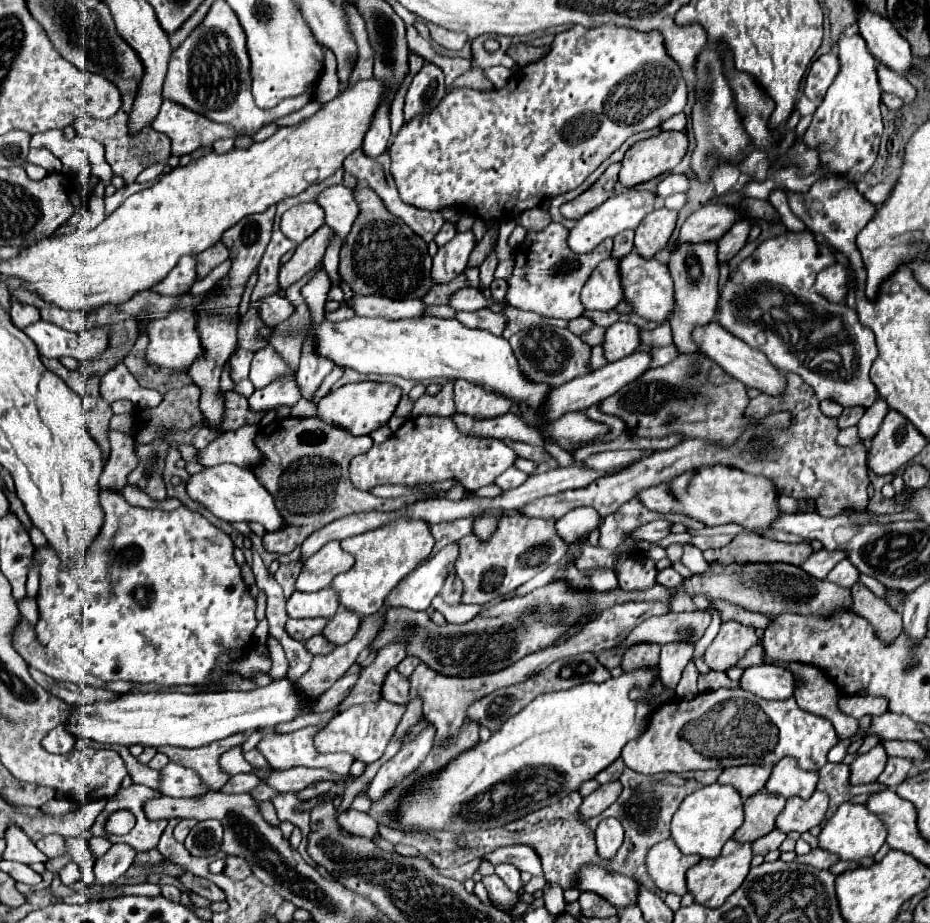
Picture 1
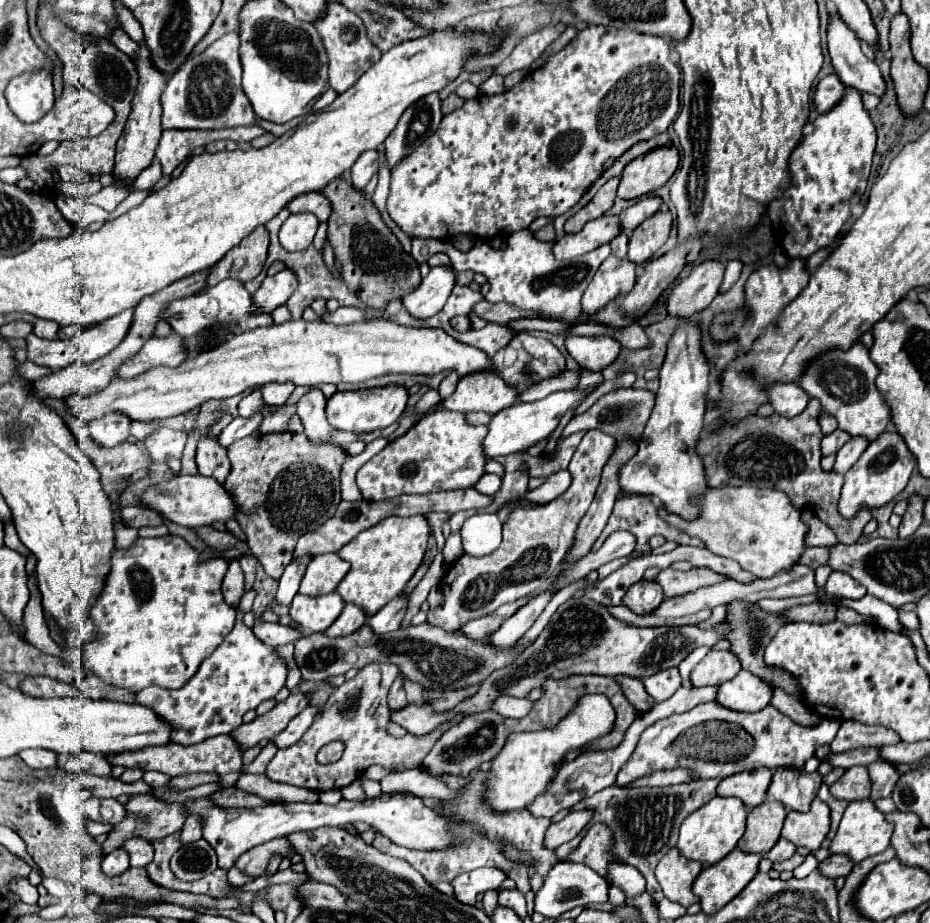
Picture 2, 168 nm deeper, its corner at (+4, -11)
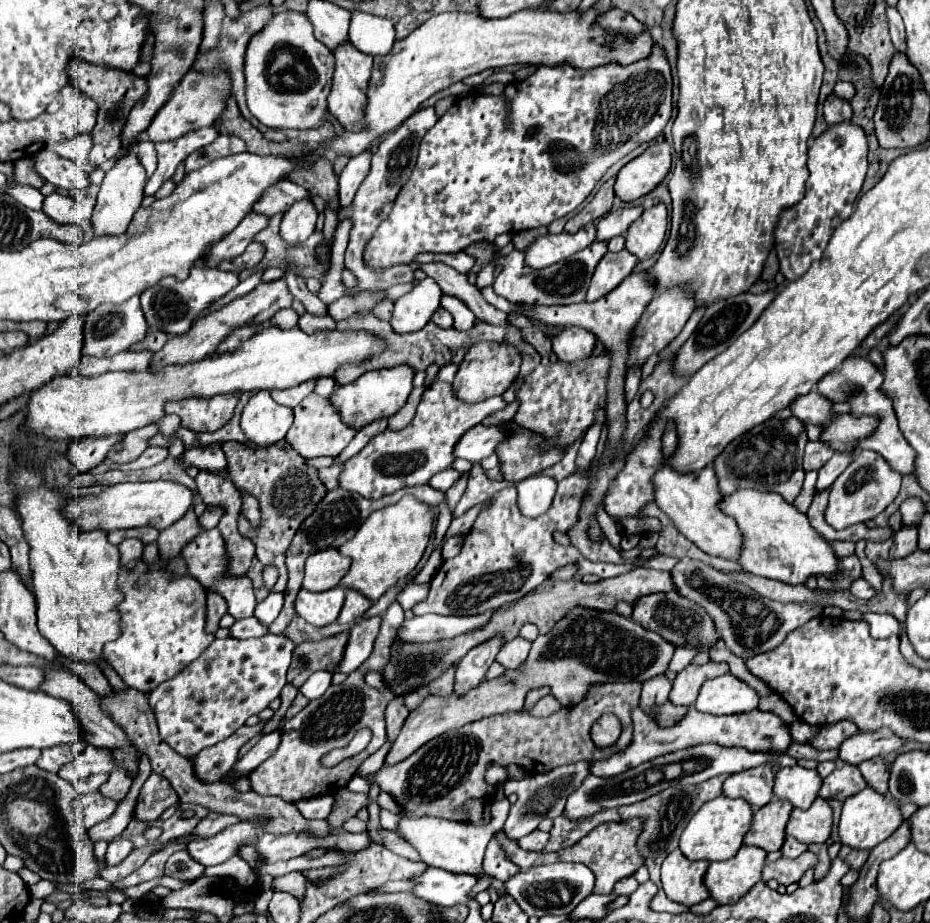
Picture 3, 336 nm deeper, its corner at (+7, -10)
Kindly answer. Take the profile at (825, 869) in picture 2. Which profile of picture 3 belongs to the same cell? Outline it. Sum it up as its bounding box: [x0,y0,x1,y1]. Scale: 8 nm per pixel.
[839,846,869,868]

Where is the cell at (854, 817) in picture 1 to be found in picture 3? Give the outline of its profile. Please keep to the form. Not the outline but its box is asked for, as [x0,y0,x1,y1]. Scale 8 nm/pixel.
[839,786,903,850]

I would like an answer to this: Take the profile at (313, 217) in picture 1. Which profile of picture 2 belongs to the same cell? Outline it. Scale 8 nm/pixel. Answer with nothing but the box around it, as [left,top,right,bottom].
[280,213,318,251]

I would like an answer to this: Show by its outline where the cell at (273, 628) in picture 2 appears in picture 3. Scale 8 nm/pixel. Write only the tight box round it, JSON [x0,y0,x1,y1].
[229,616,267,640]

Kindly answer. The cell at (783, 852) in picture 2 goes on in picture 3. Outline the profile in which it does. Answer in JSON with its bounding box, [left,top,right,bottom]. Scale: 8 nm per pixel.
[781,836,807,858]

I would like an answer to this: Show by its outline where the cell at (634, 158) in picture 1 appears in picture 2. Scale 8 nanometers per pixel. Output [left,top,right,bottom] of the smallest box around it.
[618,147,678,199]

